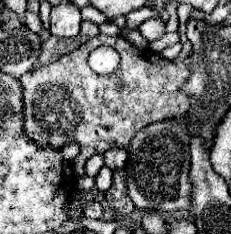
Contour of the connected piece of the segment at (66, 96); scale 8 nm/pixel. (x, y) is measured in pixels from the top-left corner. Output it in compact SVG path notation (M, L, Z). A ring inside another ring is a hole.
M98 34L96 38L88 40L80 48L76 48L70 54L64 54L56 62L42 66L38 70L32 70L20 78L22 82L22 100L24 100L24 134L28 134L30 140L40 144L42 148L64 148L70 142L76 142L80 146L80 154L72 162L74 172L78 176L84 176L84 162L94 156L94 154L104 154L112 146L120 146L124 150L130 148L132 138L136 132L146 128L148 124L154 122L164 122L164 120L180 120L188 112L188 96L180 92L180 86L188 80L190 76L190 60L176 64L170 62L148 48L136 48L132 46L126 38L122 36L104 36ZM98 46L112 46L120 54L120 68L110 74L110 76L100 76L90 70L88 66L88 54L98 48Z

